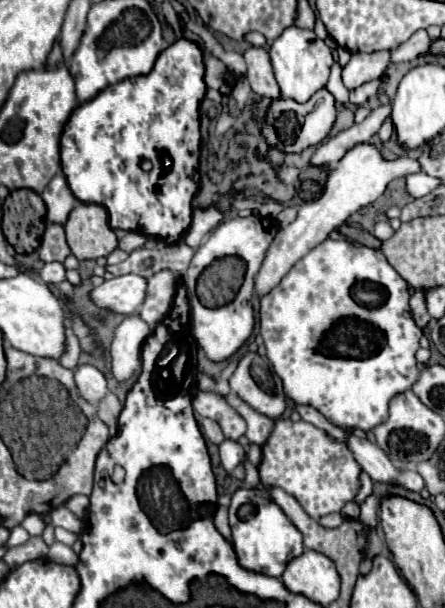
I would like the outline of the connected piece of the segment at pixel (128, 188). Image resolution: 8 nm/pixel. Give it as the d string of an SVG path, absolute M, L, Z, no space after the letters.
M178 39L166 47L148 75L124 79L82 103L64 127L62 169L76 199L108 209L112 229L138 231L158 241L176 243L192 223L192 199L200 187L200 103L206 95L204 57L198 43Z

